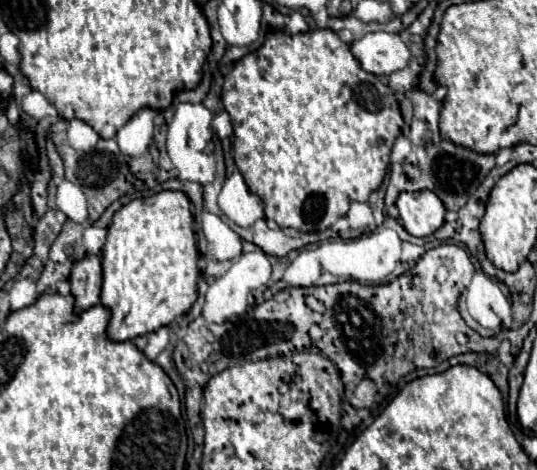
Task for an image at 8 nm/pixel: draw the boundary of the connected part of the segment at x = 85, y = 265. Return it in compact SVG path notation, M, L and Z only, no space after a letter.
M85 256L83 260L77 260L73 264L69 282L71 294L75 298L75 314L97 306L101 294L101 258Z

